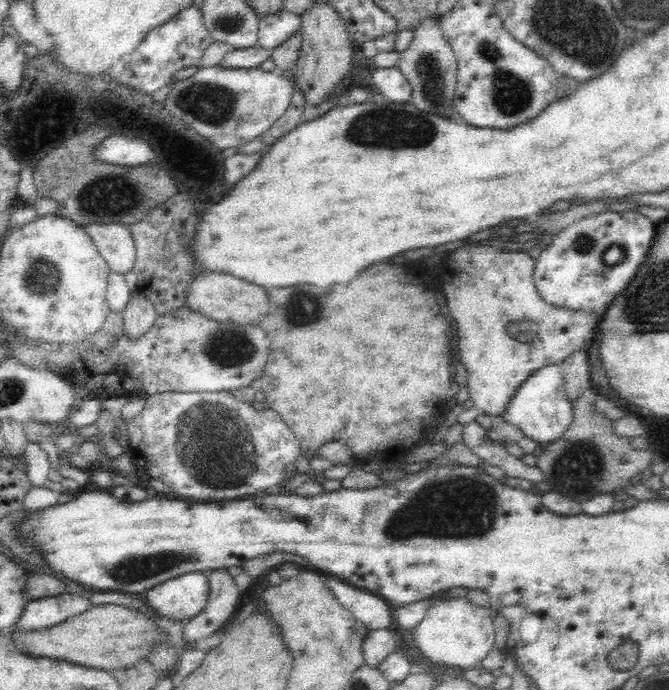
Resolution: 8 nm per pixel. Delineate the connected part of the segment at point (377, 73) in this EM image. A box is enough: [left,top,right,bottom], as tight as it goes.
[372,66,412,103]

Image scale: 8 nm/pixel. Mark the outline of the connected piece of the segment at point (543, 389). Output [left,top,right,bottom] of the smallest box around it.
[500,363,574,447]

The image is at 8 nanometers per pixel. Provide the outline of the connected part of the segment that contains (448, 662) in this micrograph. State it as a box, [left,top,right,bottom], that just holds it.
[412,597,495,671]

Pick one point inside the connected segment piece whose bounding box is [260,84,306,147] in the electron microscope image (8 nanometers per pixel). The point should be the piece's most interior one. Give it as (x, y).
(292, 117)

